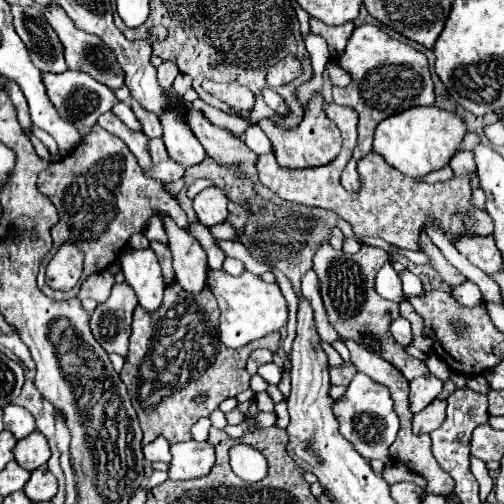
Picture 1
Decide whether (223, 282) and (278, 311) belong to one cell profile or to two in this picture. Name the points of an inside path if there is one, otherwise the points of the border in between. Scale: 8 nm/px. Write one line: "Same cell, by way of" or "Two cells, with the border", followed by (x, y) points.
Same cell, by way of (251, 291)

